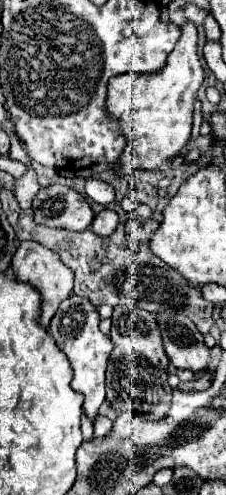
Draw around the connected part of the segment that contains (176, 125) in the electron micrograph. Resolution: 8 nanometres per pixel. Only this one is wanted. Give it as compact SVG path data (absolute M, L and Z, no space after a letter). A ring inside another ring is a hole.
M194 23L182 27L182 37L166 59L162 73L116 75L108 83L106 111L110 119L120 121L120 129L128 139L126 149L118 157L116 165L122 175L134 171L158 169L166 159L176 157L190 141L192 131L192 105L204 79L204 71L196 53L198 31Z

